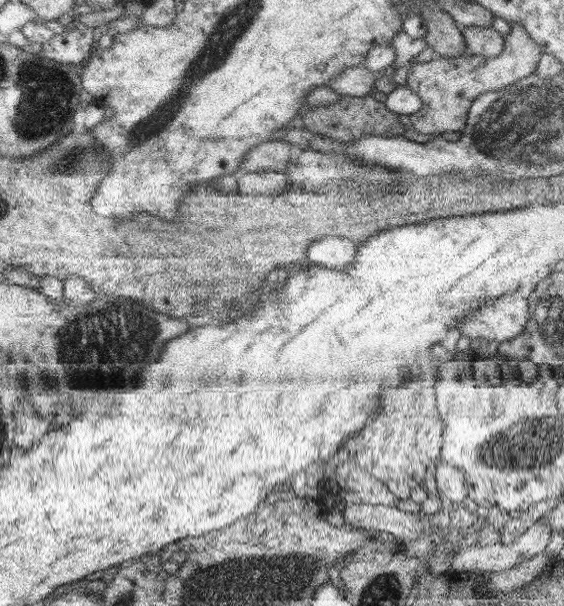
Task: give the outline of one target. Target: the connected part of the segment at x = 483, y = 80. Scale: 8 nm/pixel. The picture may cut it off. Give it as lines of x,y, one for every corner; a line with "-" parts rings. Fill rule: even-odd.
519,23
510,25
509,34
503,37
501,52
493,58
469,54
453,58
436,55
428,62
411,61
407,67
406,86
423,101
423,108
410,116
415,130
437,136
442,132
462,132
467,124
471,101
478,94
499,91
504,86
534,73
542,50
521,27

